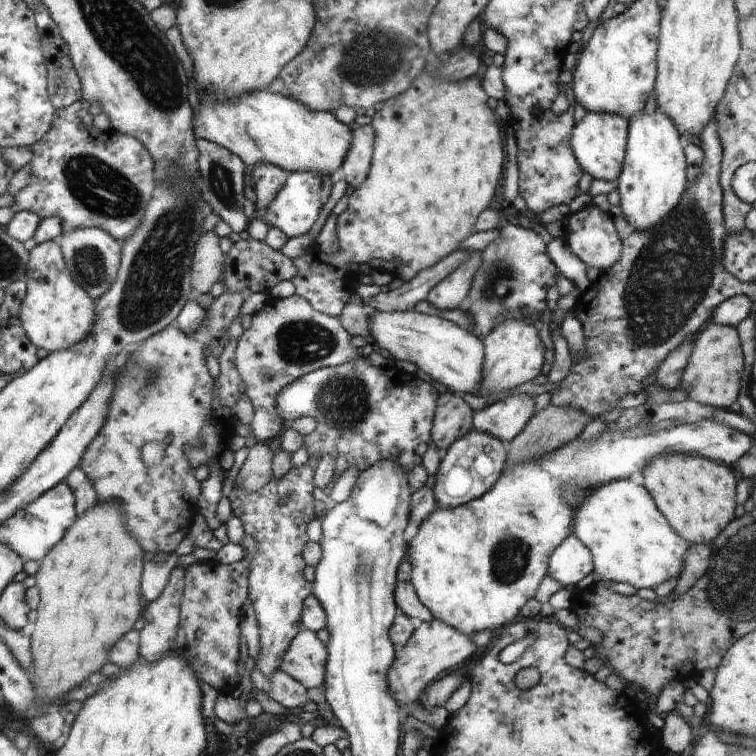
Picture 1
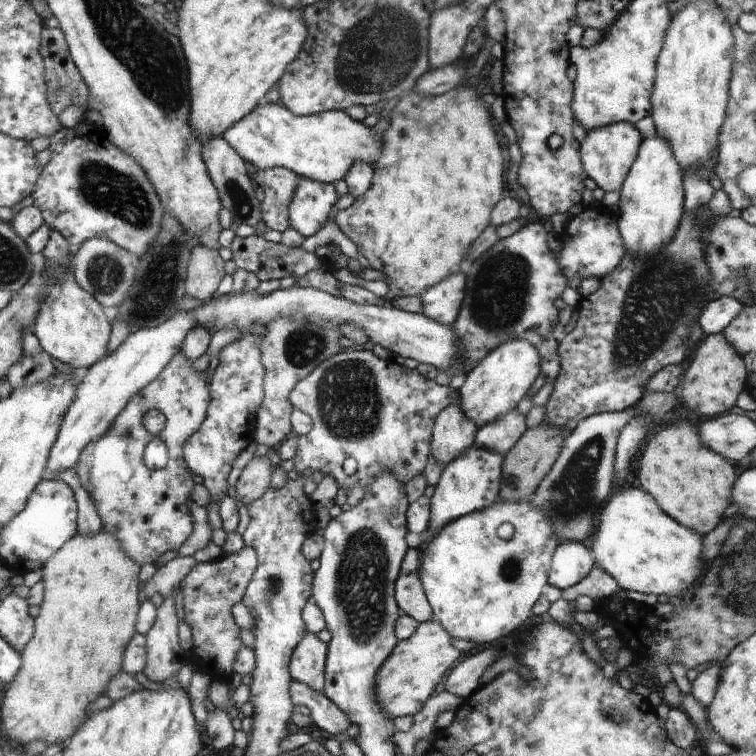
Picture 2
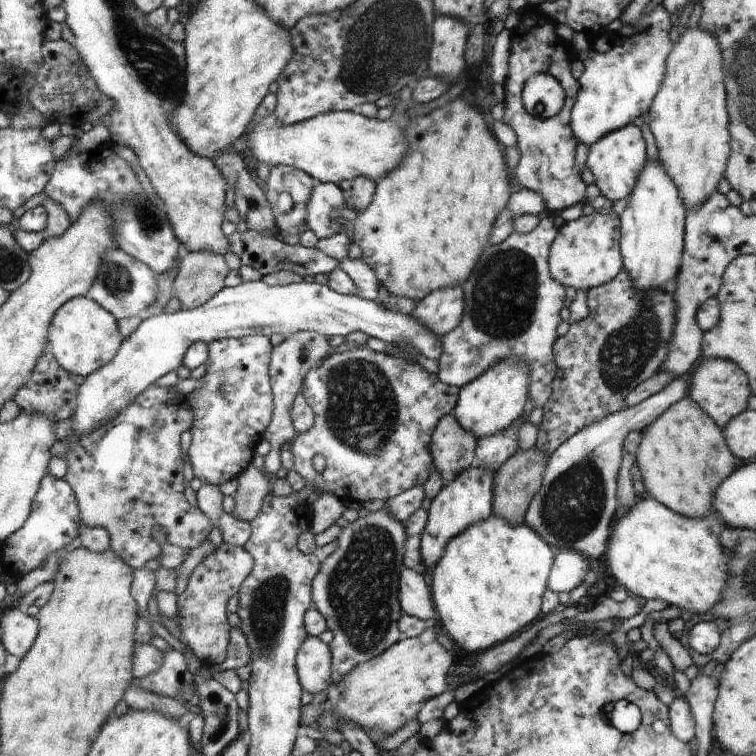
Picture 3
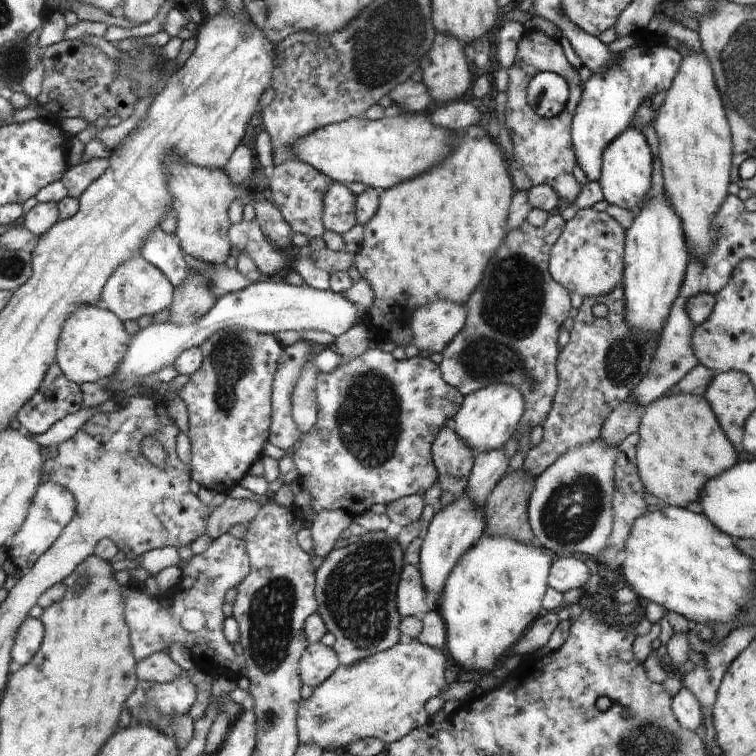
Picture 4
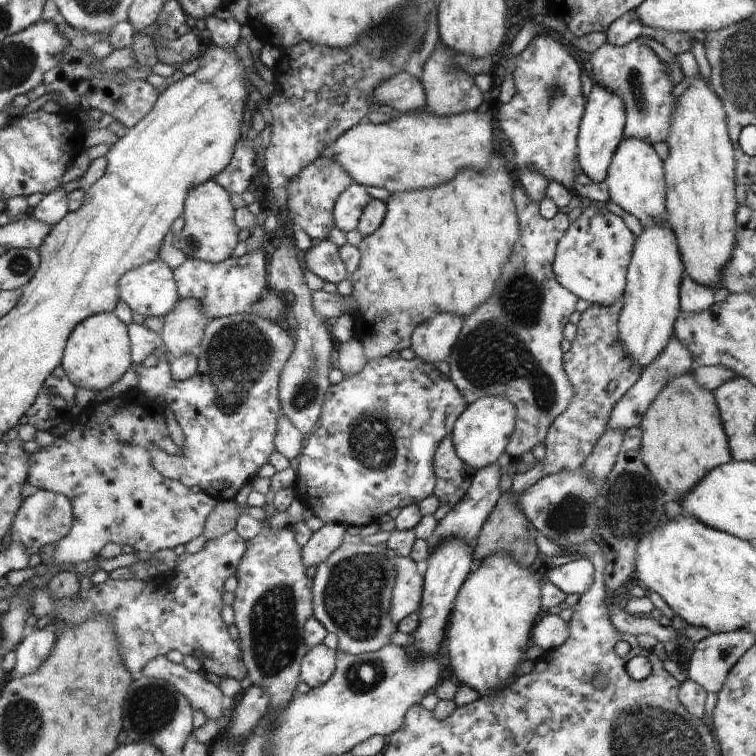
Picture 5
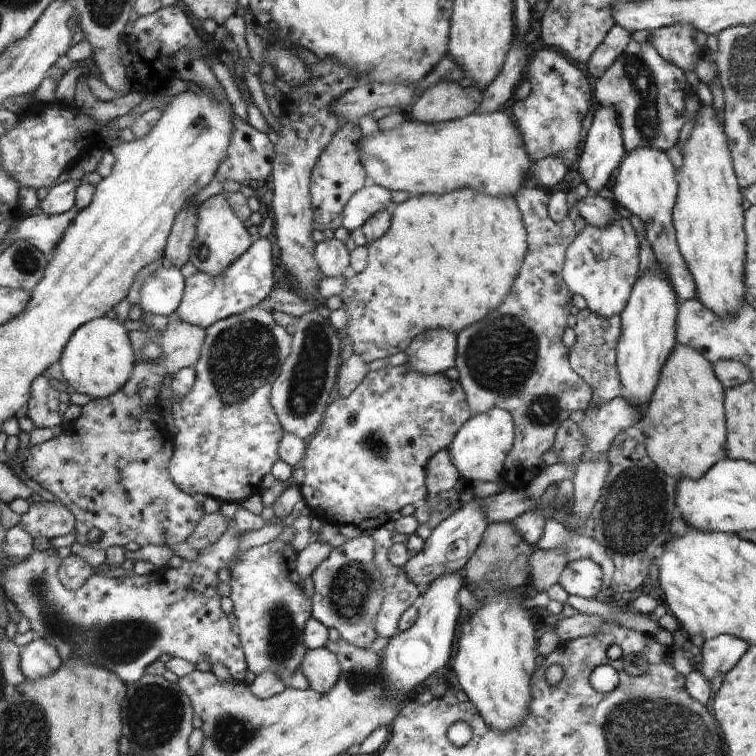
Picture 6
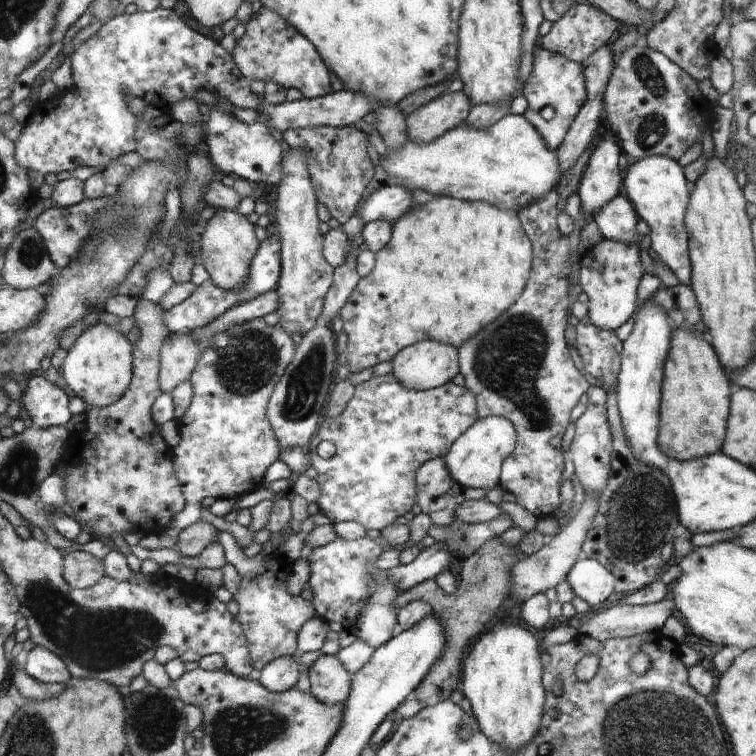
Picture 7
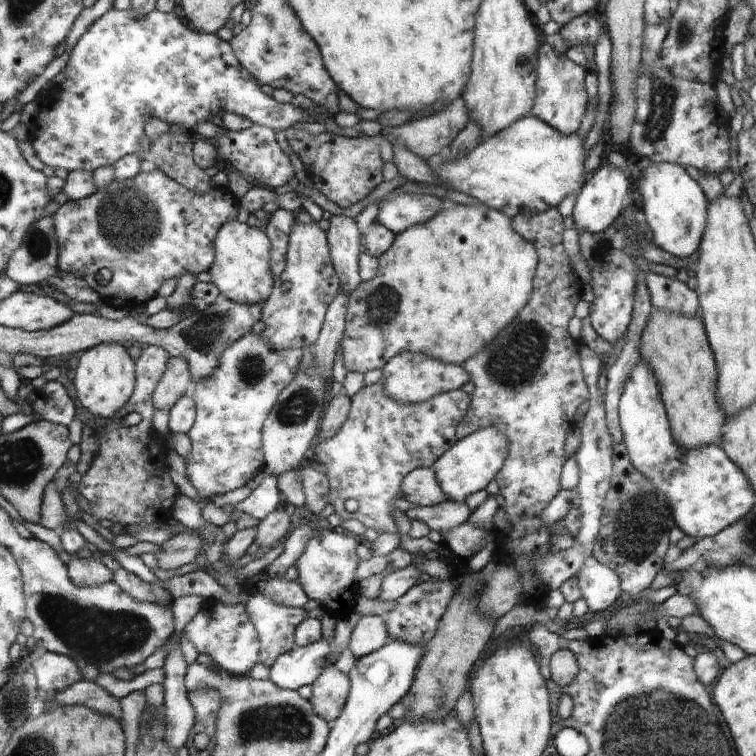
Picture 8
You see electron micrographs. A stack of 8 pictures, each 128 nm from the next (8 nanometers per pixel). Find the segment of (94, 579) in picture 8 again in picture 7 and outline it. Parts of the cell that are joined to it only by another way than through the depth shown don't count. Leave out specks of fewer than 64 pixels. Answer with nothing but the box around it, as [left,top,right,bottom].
[65,551,107,588]

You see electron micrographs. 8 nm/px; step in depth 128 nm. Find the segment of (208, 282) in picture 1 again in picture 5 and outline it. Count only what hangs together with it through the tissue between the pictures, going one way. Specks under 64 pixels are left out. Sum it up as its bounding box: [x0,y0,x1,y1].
[160,297,209,358]

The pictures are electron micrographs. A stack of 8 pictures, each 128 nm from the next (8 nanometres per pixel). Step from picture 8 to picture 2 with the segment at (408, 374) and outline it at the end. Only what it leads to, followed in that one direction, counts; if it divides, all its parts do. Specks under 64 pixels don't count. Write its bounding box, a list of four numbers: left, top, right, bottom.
[420,271,467,326]

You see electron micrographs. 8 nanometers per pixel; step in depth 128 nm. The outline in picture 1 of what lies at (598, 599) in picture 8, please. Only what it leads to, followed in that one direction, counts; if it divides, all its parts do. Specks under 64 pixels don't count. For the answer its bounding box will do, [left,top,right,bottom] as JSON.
[547,534,594,589]

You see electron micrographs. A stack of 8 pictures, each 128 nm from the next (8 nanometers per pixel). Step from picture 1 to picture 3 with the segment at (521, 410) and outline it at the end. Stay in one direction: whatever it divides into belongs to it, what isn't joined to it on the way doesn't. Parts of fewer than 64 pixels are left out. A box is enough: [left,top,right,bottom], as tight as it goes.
[476,427,519,472]

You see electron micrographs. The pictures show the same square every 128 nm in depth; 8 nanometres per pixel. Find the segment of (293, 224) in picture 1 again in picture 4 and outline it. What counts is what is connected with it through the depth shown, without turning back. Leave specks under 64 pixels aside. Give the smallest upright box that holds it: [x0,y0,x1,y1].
[323,181,358,234]

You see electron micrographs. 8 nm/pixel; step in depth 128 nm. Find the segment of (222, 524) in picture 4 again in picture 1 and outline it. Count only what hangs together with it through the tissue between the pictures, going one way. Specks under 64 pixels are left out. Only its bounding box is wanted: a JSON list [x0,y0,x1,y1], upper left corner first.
[234,441,272,493]

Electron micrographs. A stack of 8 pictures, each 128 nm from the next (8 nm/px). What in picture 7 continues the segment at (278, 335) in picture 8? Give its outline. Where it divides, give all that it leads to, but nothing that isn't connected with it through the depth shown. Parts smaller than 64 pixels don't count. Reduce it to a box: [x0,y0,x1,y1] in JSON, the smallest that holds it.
[274,148,335,336]

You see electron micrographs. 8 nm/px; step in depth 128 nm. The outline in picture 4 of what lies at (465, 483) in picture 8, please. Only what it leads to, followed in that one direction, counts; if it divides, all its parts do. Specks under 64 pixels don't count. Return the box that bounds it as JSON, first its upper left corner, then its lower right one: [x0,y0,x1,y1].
[451,382,524,451]

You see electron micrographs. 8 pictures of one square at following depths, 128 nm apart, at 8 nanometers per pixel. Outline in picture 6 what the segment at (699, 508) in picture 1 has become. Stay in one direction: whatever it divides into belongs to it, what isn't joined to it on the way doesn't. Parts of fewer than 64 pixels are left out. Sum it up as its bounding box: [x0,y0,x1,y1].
[637,344,727,478]

